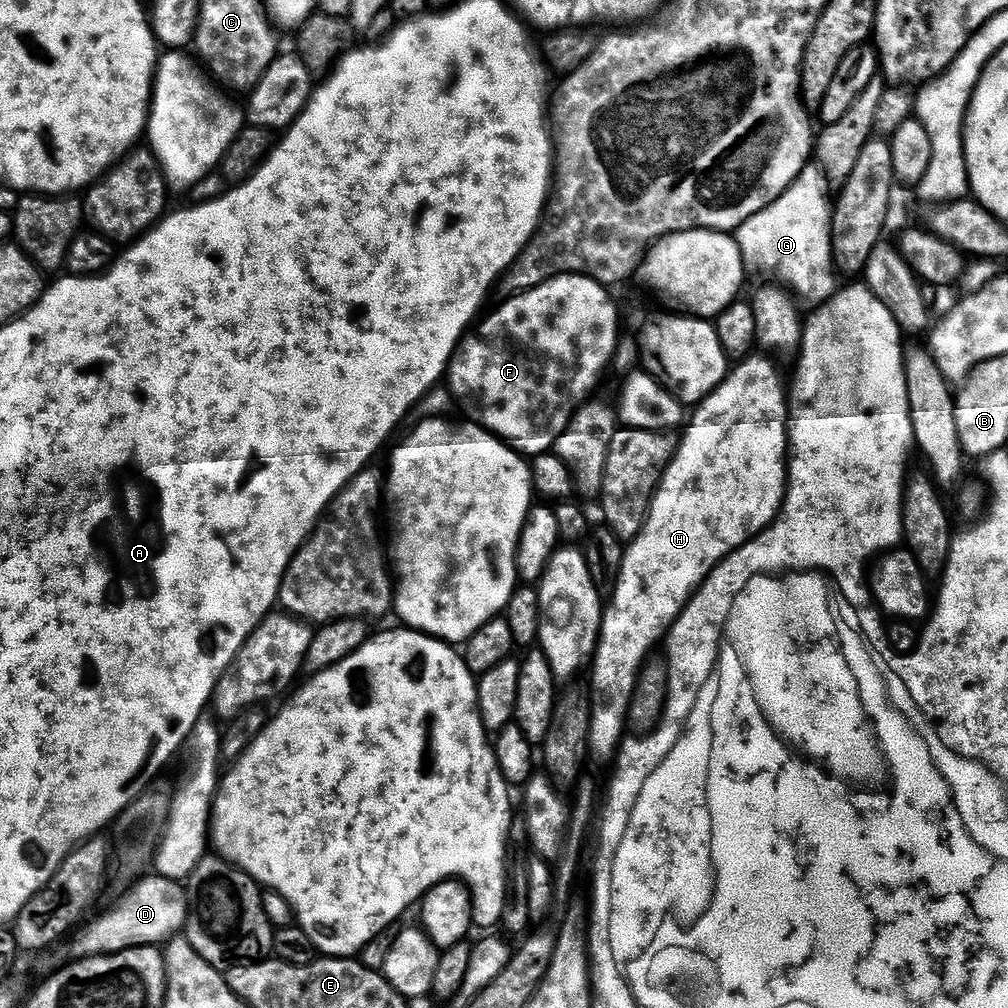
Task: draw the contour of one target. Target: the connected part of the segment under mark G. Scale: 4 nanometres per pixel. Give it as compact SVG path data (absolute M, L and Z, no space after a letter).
M809 162L800 176L770 206L754 214L737 228L734 239L749 269L773 272L784 284L789 284L812 306L819 306L835 297L838 267L832 247L833 205L828 204L829 177L819 163Z

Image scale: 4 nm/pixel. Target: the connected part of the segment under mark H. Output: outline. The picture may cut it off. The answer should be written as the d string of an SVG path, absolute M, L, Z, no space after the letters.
M759 354L753 355L751 358L737 363L729 371L727 378L721 382L720 387L715 392L711 392L705 400L700 401L698 407L693 412L696 413L693 416L691 413L690 423L687 425L687 428L689 427L688 433L685 434L684 441L681 444L679 441L672 457L672 462L669 464L668 469L664 471L663 478L660 479L660 487L656 489L656 497L651 501L652 508L648 512L648 520L644 524L644 530L635 540L627 545L616 589L610 594L612 605L607 605L604 608L604 619L600 621L600 642L596 645L596 655L594 657L596 673L592 676L592 688L590 687L594 703L592 706L590 738L588 739L591 751L595 755L596 752L600 756L609 756L609 758L617 755L618 749L626 736L624 724L626 728L626 725L629 723L628 711L630 710L632 695L636 689L636 678L642 665L649 659L650 653L648 651L660 639L660 643L665 639L666 633L675 624L688 601L696 595L697 588L711 576L712 569L716 565L721 564L731 552L738 551L741 546L760 535L765 528L769 528L773 520L780 515L780 510L784 503L788 486L788 465L790 463L790 396L786 391L786 380L784 384L779 370L770 361L763 360Z

